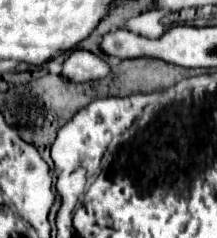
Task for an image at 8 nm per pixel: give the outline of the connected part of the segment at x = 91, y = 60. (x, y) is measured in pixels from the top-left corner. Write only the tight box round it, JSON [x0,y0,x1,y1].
[62,48,110,82]

